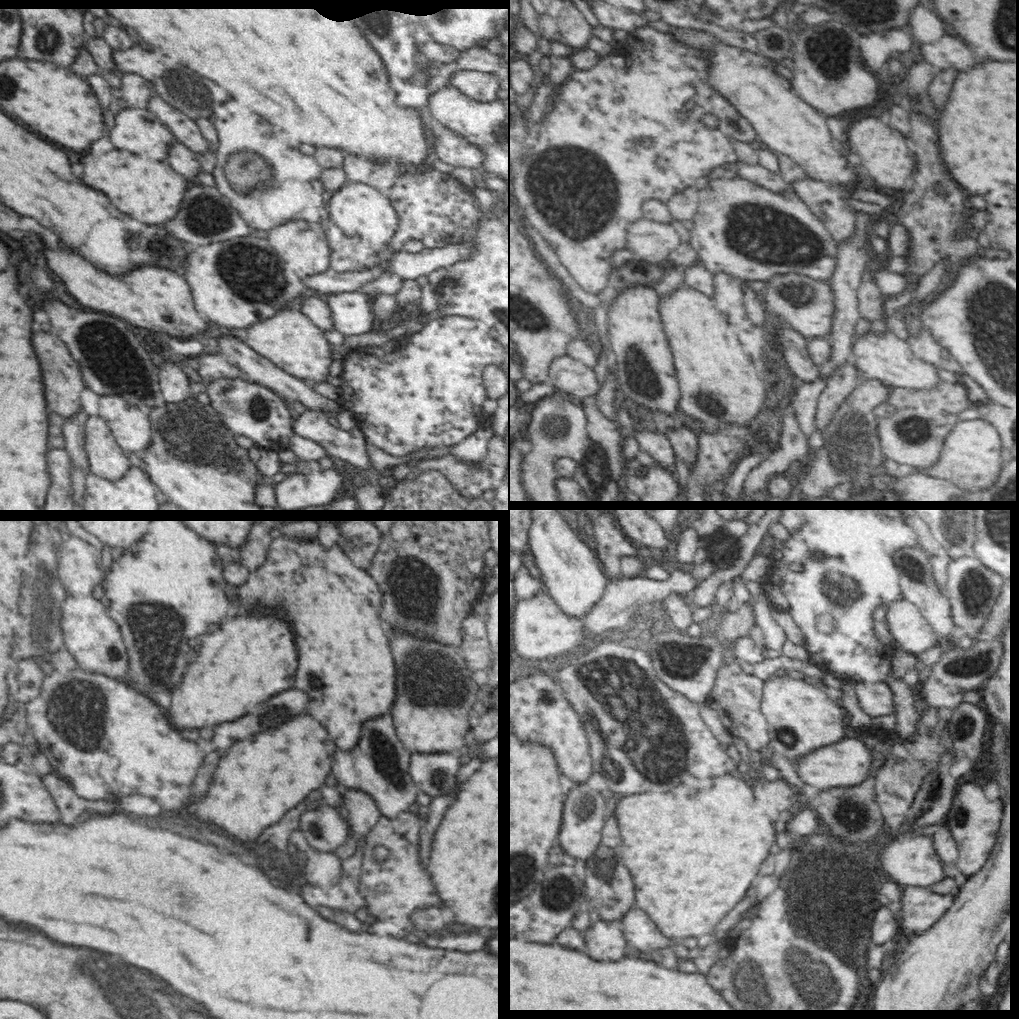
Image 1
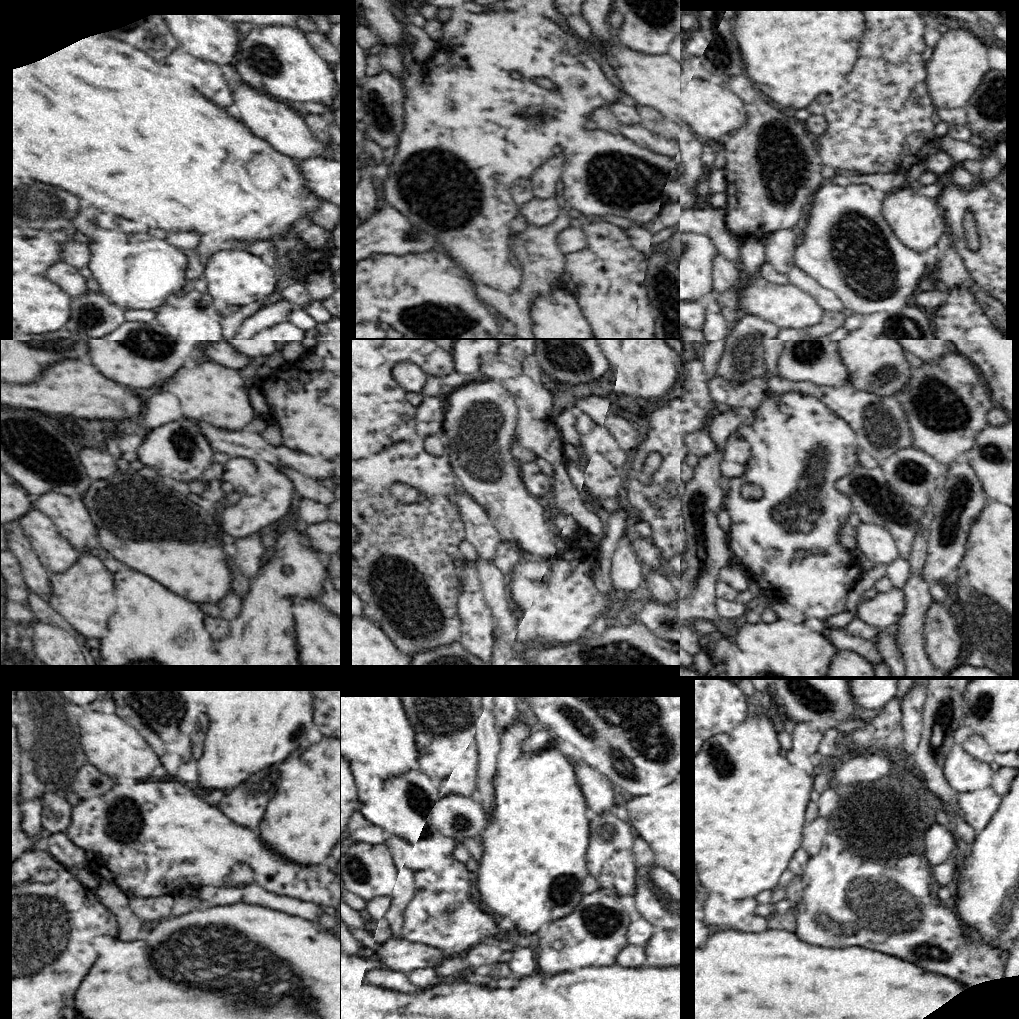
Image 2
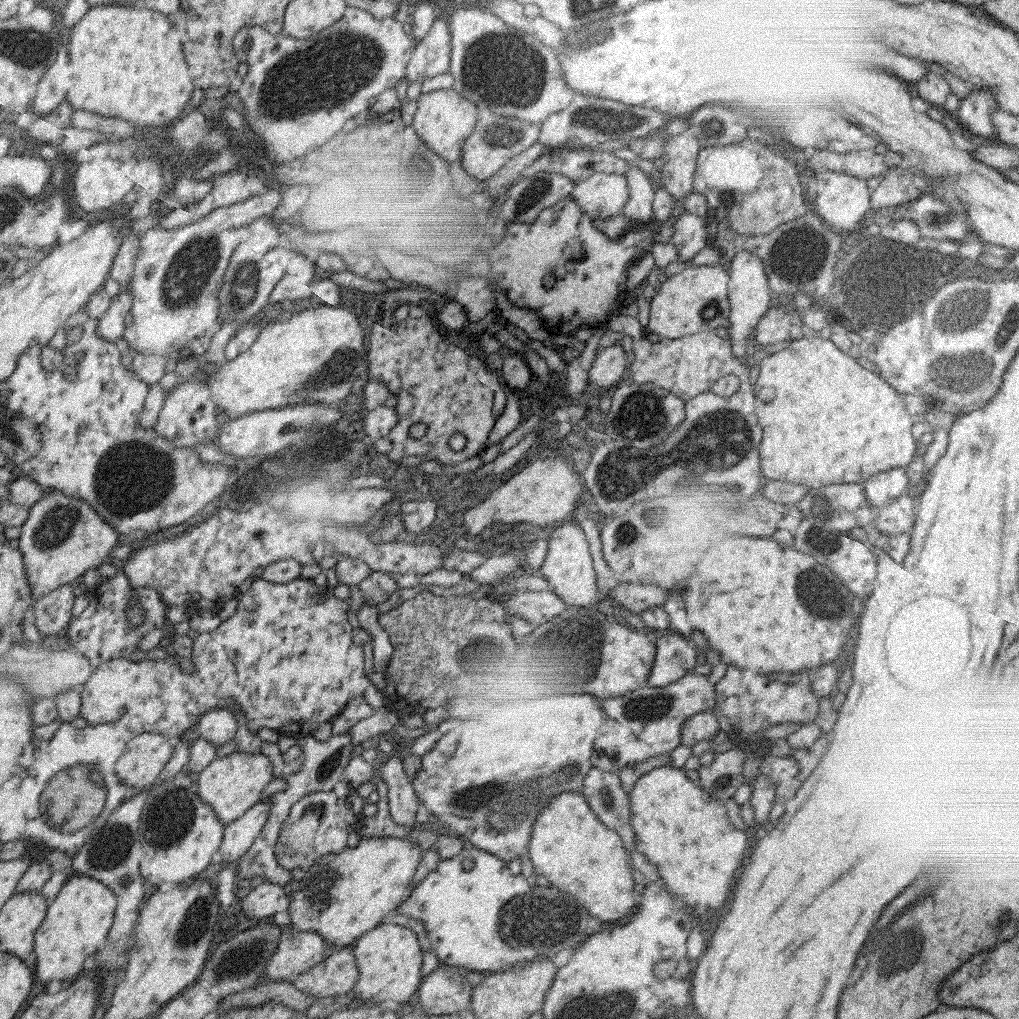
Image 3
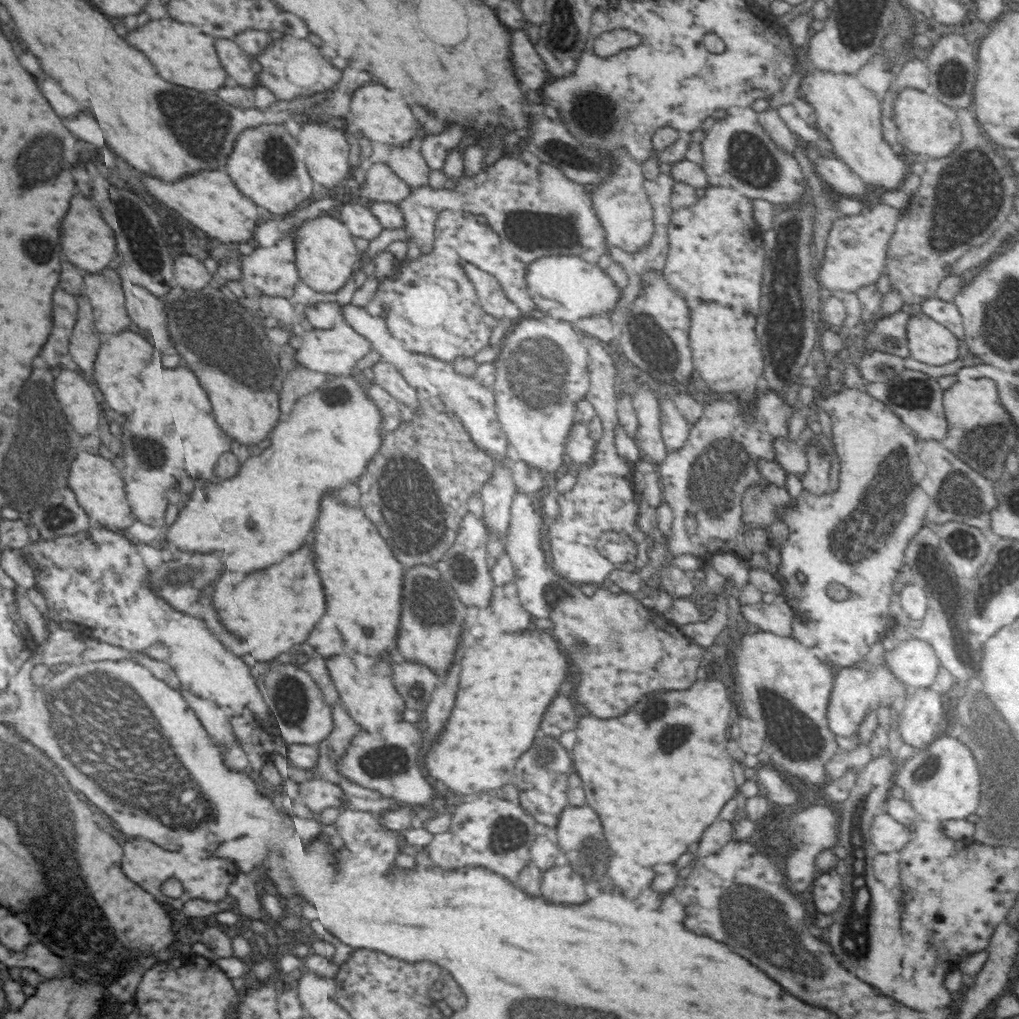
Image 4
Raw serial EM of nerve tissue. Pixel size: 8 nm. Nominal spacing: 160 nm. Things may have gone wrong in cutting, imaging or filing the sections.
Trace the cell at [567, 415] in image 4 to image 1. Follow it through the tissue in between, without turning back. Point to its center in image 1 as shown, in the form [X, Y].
[556, 428]

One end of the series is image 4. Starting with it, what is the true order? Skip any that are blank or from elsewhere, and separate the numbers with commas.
4, 2, 1, 3

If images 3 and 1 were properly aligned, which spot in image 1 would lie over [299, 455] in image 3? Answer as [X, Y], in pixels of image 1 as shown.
[606, 354]

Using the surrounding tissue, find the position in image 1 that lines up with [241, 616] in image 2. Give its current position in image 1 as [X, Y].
[270, 583]

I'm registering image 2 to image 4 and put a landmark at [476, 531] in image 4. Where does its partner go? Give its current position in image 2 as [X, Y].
[483, 609]

